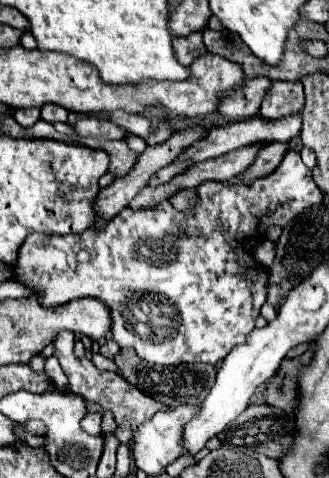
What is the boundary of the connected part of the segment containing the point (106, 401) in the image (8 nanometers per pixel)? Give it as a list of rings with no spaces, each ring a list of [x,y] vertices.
[[[60,331],[60,335],[56,335],[54,339],[54,357],[60,361],[62,365],[62,371],[64,375],[68,377],[68,383],[70,383],[70,389],[78,395],[84,395],[88,401],[92,403],[98,403],[100,407],[112,411],[114,419],[116,419],[116,425],[118,429],[114,431],[114,435],[118,437],[120,443],[128,443],[130,437],[132,437],[132,429],[138,427],[140,423],[144,423],[146,419],[150,419],[154,413],[158,411],[168,411],[170,407],[164,407],[164,403],[144,395],[142,391],[138,391],[136,387],[132,387],[130,383],[126,383],[120,375],[116,373],[110,373],[110,371],[98,371],[92,361],[87,357],[76,357],[74,355],[74,347],[70,344],[74,344],[74,333],[69,331]]]

